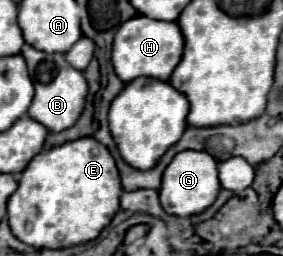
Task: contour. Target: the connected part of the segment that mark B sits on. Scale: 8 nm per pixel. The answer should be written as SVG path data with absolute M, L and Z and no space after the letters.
M27 44L23 46L21 52L27 60L31 80L35 84L35 98L33 98L27 114L33 120L39 120L51 132L61 132L65 128L71 128L75 124L75 120L79 118L83 104L85 104L85 96L87 96L87 80L83 78L83 72L71 68L71 64L67 64L63 54L47 54L47 52L35 50Z

